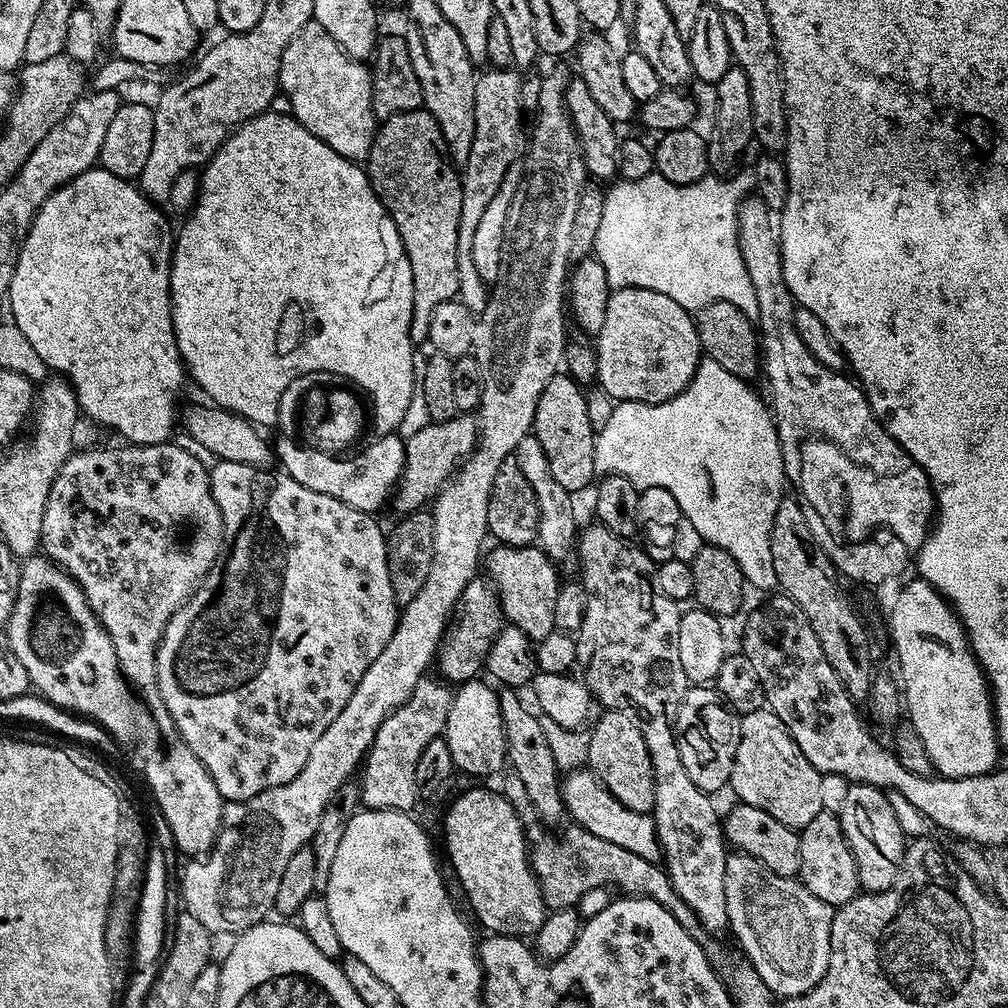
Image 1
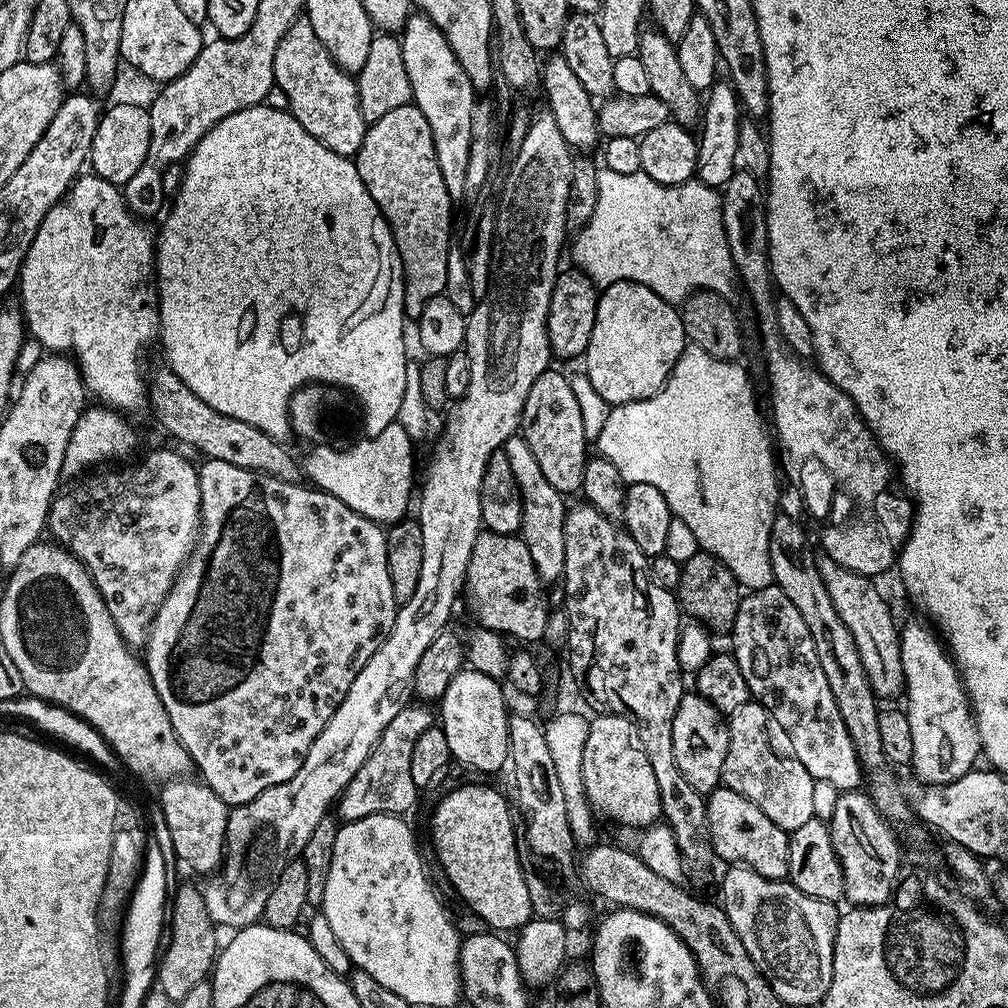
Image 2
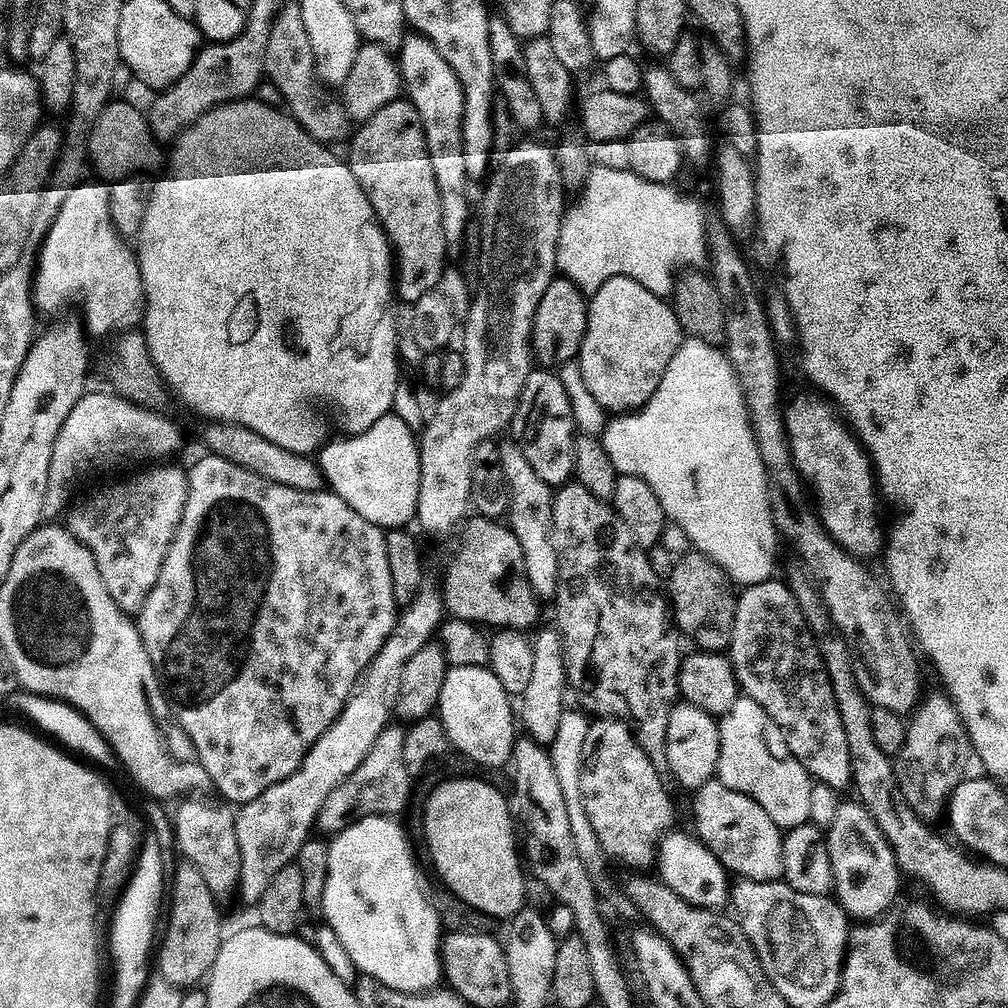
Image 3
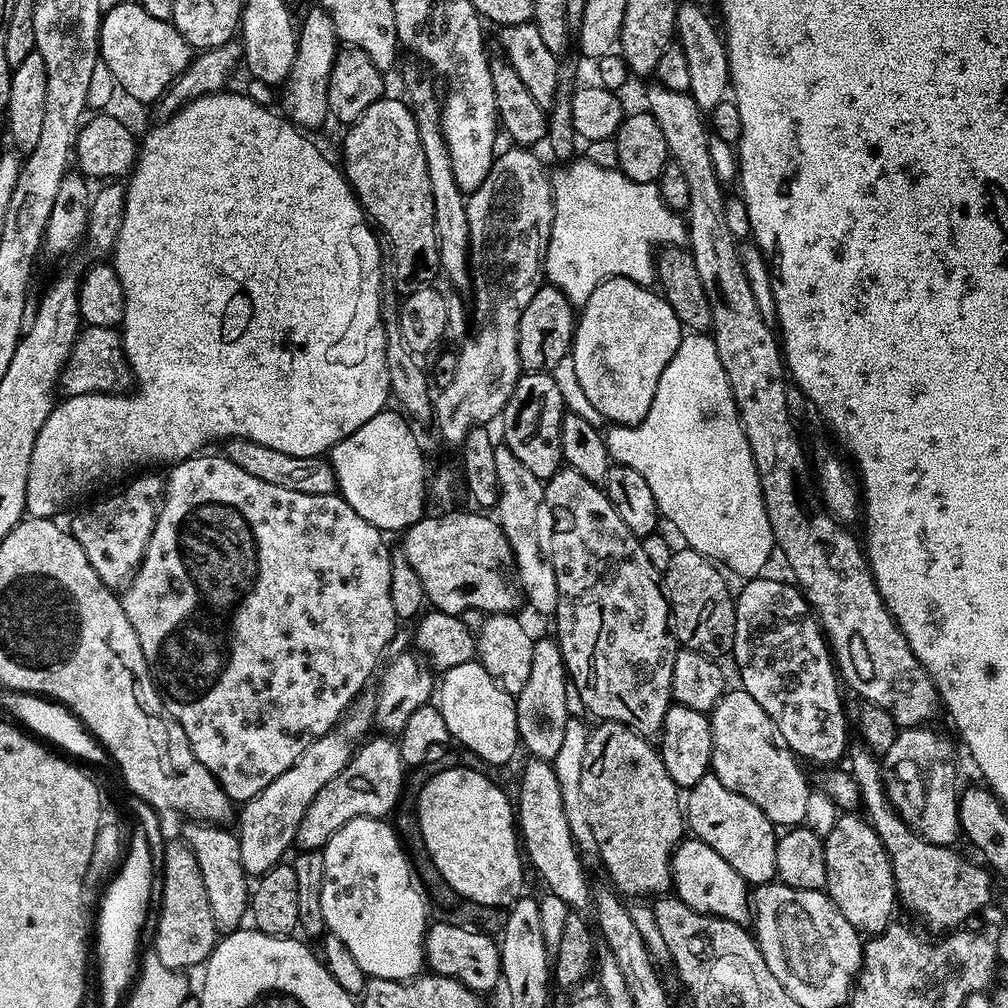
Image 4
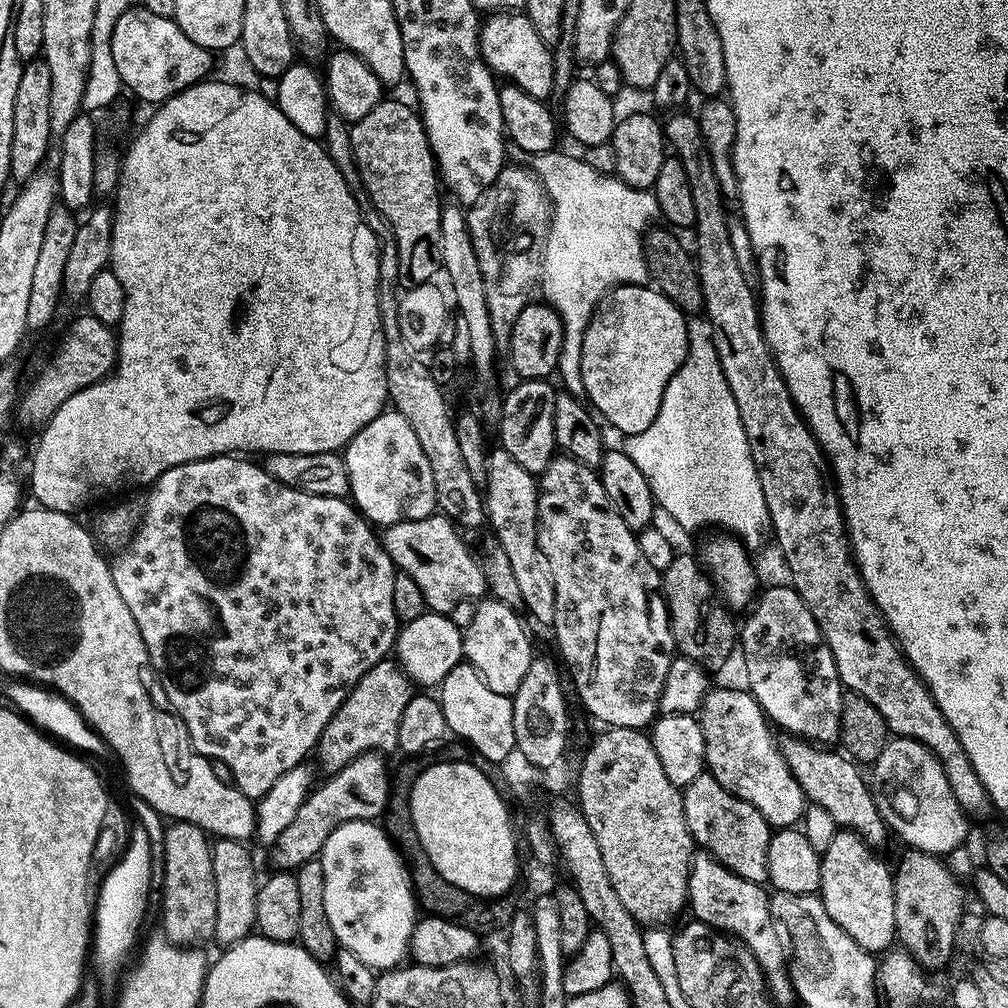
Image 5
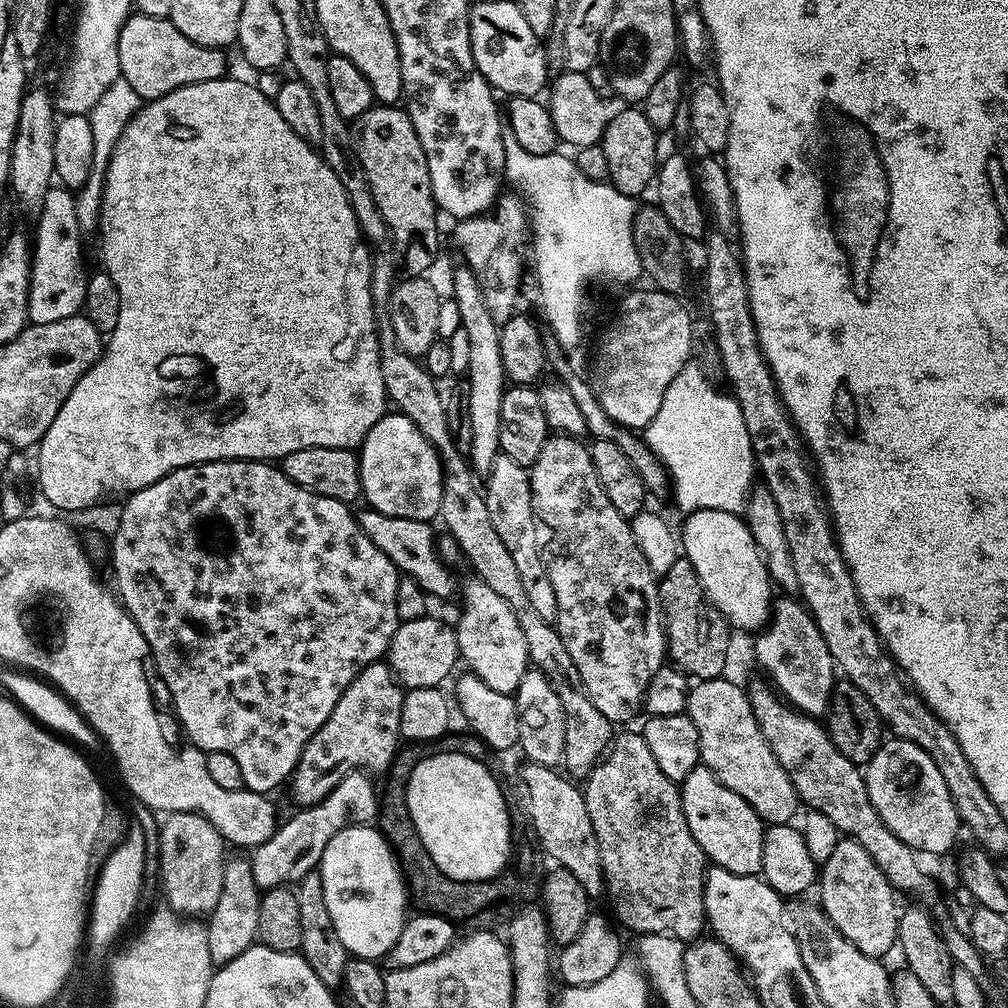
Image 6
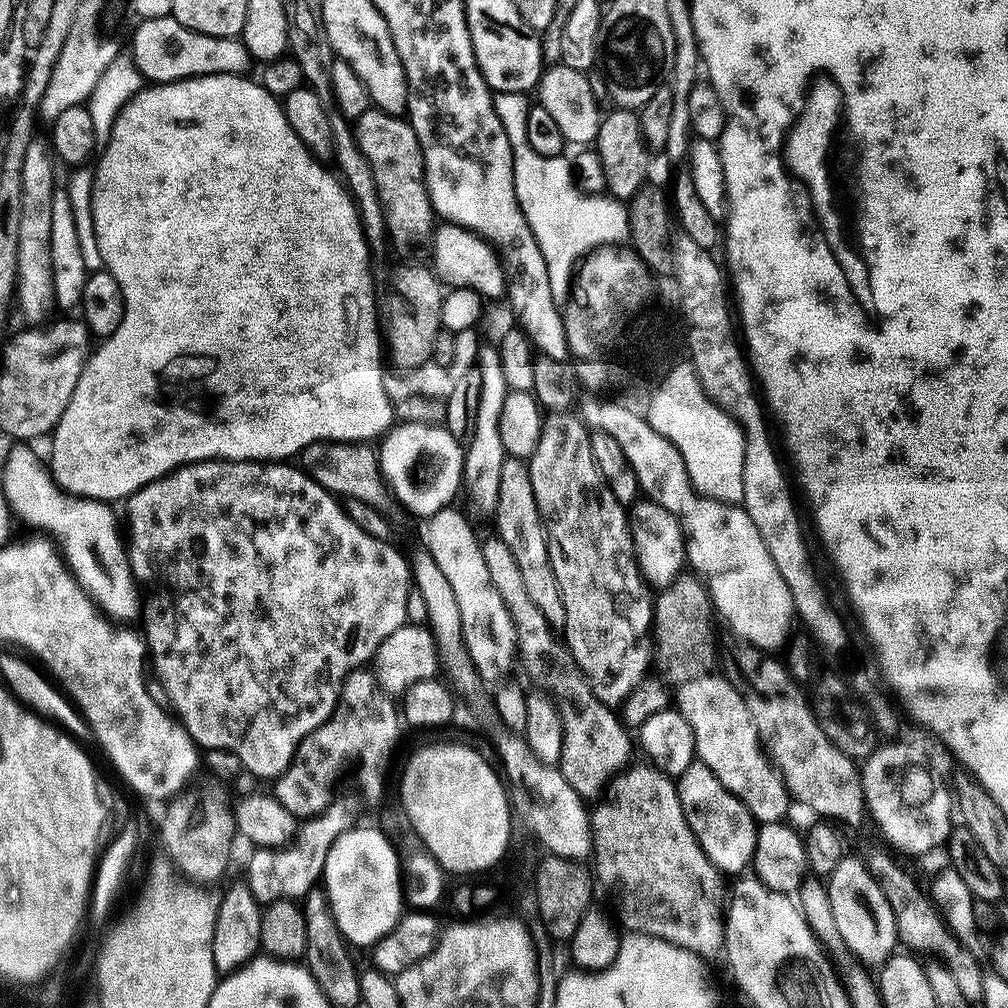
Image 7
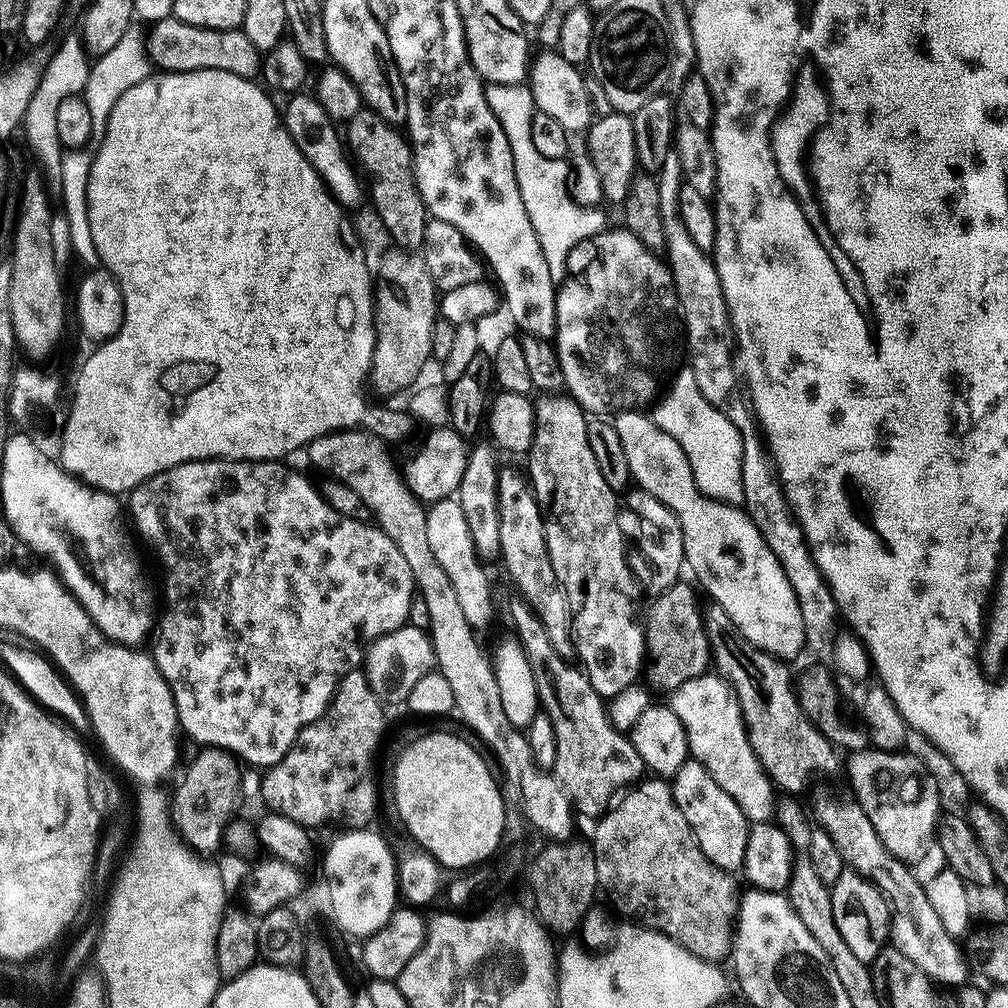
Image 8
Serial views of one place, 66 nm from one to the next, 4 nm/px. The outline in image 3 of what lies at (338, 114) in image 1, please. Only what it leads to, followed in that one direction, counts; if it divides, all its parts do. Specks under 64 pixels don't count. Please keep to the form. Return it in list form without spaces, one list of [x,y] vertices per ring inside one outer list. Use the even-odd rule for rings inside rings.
[[[281,3],[279,11],[272,22],[264,51],[264,76],[281,91],[287,111],[304,129],[321,142],[332,142],[340,132],[340,124],[332,117],[332,112],[320,101],[316,93],[318,85],[314,57],[306,26],[302,26],[302,14],[299,3]]]

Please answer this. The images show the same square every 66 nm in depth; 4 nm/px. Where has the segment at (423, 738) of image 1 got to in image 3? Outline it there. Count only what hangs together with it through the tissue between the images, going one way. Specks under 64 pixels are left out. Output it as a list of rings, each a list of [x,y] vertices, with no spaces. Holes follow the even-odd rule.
[[[389,726],[382,730],[382,734],[378,734],[376,744],[368,751],[366,758],[362,758],[358,770],[354,770],[354,774],[334,786],[326,802],[322,802],[322,810],[316,815],[317,829],[335,834],[367,816],[395,817],[395,812],[400,812],[407,806],[414,780],[408,775],[402,758],[404,733],[403,727]]]

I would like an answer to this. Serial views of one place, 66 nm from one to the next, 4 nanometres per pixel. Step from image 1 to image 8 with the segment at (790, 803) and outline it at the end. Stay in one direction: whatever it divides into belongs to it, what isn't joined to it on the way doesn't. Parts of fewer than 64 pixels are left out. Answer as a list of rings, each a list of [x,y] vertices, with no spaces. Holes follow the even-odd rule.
[[[705,674],[673,688],[670,699],[670,707],[674,714],[678,714],[686,730],[691,759],[706,766],[710,778],[714,778],[714,782],[718,782],[718,786],[738,802],[748,821],[752,824],[771,821],[778,803],[778,792],[751,748],[743,710],[731,685],[717,674]]]

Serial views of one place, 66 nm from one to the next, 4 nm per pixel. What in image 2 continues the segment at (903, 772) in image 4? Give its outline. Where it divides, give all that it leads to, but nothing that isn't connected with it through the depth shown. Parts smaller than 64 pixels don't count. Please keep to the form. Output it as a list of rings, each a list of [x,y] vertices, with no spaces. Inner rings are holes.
[[[924,624],[903,625],[900,628],[900,645],[908,696],[906,711],[910,736],[914,738],[910,768],[916,771],[913,772],[915,779],[921,784],[938,786],[973,771],[977,767],[976,756],[978,760],[982,749],[980,736],[976,733],[976,718],[972,715],[960,673],[941,637],[929,628]]]

